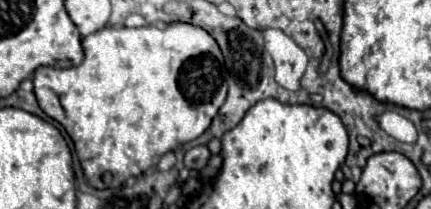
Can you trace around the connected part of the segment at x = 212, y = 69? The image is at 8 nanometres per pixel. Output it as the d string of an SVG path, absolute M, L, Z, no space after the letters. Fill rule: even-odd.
M170 22L166 24L166 28L156 28L156 26L142 26L142 28L114 28L114 26L106 26L90 36L82 38L82 48L84 48L84 60L78 66L72 68L52 68L52 66L40 66L34 72L34 94L36 100L40 104L40 108L54 118L56 122L60 122L66 132L70 134L70 138L74 140L74 148L78 154L78 160L82 164L82 170L90 182L90 186L94 188L118 188L122 186L130 176L140 176L142 172L146 172L148 168L156 166L158 160L166 154L172 152L176 146L192 142L194 138L198 138L212 122L212 118L218 114L220 106L226 100L226 82L222 80L220 68L222 68L222 52L216 44L216 40L200 26L194 24L186 24L186 22Z

